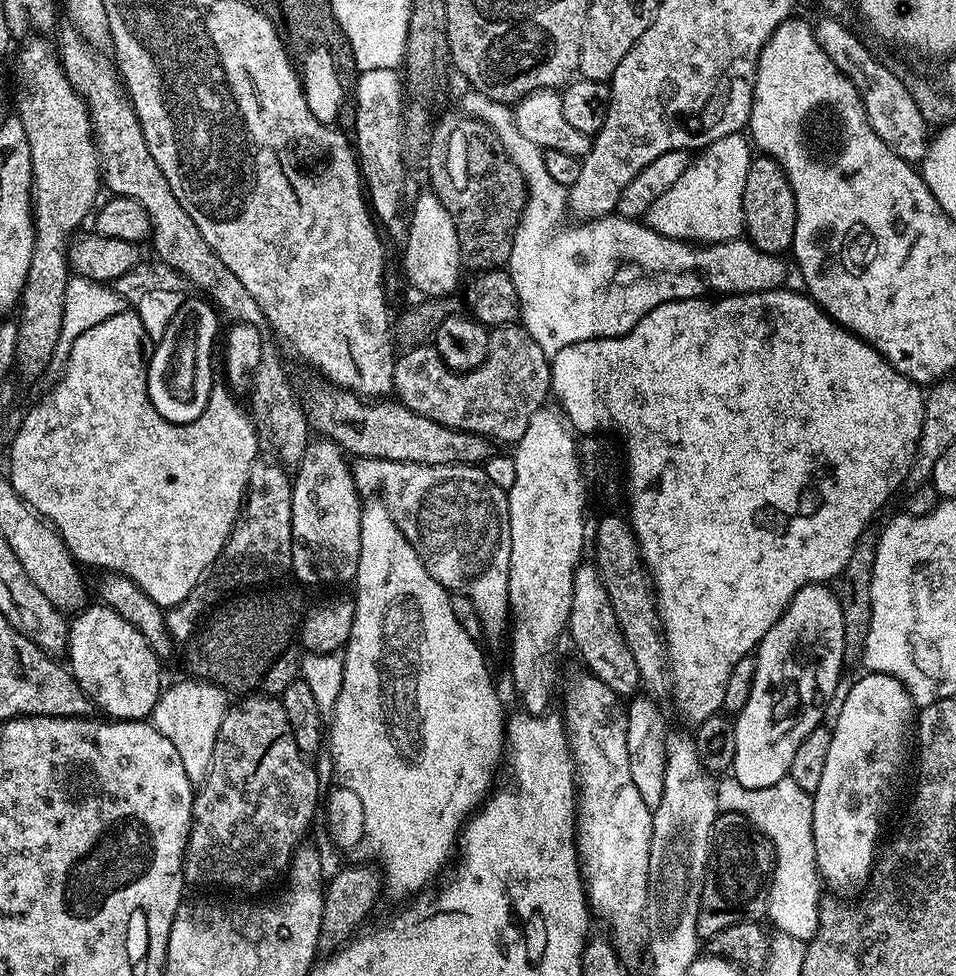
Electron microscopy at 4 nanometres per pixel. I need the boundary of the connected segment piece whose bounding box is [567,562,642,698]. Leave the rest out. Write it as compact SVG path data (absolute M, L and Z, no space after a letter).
M581 562L574 570L574 594L572 595L572 613L568 619L567 631L572 632L572 640L584 659L589 673L597 676L602 682L614 690L622 698L632 698L642 687L638 662L634 662L634 654L630 646L626 646L626 638L622 634L622 626L614 614L614 606L610 606L610 594L606 594L606 586L602 586L602 574L595 563Z

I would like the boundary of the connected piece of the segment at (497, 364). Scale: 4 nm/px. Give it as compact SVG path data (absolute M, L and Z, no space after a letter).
M519 323L501 324L491 329L488 356L472 372L452 372L442 362L431 343L420 344L409 352L400 352L394 366L392 392L399 403L411 412L422 414L442 426L460 428L487 436L493 441L505 440L508 446L526 434L530 418L545 407L552 386L549 353L534 342Z

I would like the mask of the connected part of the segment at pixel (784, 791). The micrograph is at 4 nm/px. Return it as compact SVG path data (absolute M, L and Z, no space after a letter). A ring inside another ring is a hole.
M731 774L716 780L716 807L720 812L737 812L762 834L768 836L776 855L772 885L768 891L767 919L777 933L809 941L820 925L822 881L816 868L812 830L813 793L802 790L798 782L785 778L765 788L747 788Z

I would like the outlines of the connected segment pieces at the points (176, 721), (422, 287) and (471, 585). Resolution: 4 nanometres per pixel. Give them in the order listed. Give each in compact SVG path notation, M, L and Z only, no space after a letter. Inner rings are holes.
M187 678L163 689L158 702L152 711L150 722L170 742L174 742L174 750L178 750L178 758L182 758L182 766L191 778L193 785L204 783L210 770L210 762L214 758L214 742L218 738L218 730L224 721L224 714L230 707L230 696L225 689L206 680Z
M421 191L414 199L408 234L402 246L403 272L409 285L426 296L446 296L452 293L459 280L464 263L458 246L457 227L450 212L442 206L436 194Z
M360 458L351 465L352 477L356 483L357 489L364 494L372 494L375 488L381 488L382 499L384 505L390 510L390 514L394 518L394 522L398 526L398 530L402 530L402 534L410 542L410 546L414 546L414 550L418 554L418 558L422 558L422 562L426 566L426 570L430 570L430 574L442 585L448 589L449 593L457 596L465 596L470 598L470 602L474 602L474 606L480 615L480 622L485 633L500 632L509 627L510 609L508 606L508 579L510 578L510 514L508 513L508 494L505 489L494 486L494 482L490 482L490 478L485 474L483 467L475 464L407 464L406 462L398 462L397 460L370 460Z

